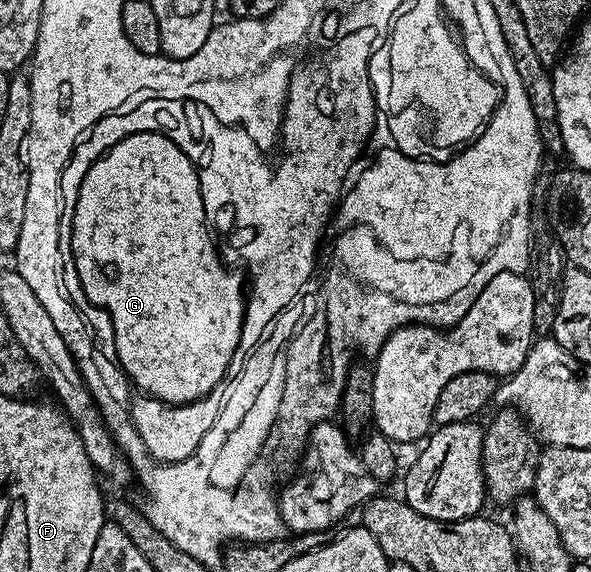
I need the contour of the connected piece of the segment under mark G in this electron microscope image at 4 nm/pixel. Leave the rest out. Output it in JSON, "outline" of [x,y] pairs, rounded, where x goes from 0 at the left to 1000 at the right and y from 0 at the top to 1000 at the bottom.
{"outline":[[[232,231],[217,241],[210,241],[203,248],[196,248],[196,255],[190,255],[168,276],[157,290],[149,297],[149,304],[142,304],[142,318],[135,318],[135,332],[132,334],[132,351],[129,353],[129,374],[122,381],[122,437],[125,439],[125,458],[129,474],[135,483],[135,493],[140,495],[140,503],[146,509],[149,523],[162,535],[181,544],[188,552],[190,570],[195,573],[195,605],[200,614],[198,635],[203,638],[206,650],[223,666],[225,677],[235,687],[274,699],[288,708],[315,708],[328,699],[338,699],[350,692],[369,670],[374,670],[386,654],[387,635],[399,628],[403,615],[403,601],[408,598],[409,565],[415,559],[415,538],[418,523],[418,505],[413,502],[413,490],[403,483],[394,483],[391,470],[377,460],[376,449],[371,446],[371,435],[365,432],[365,423],[355,414],[355,399],[349,393],[349,350],[342,344],[342,322],[335,316],[335,301],[328,295],[325,281],[315,274],[316,260],[306,250],[294,250],[272,231]]]}

